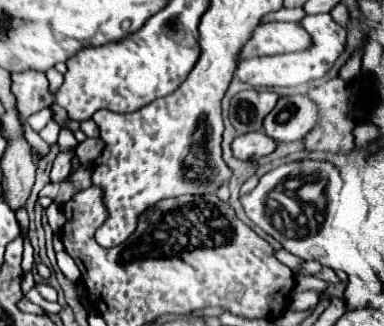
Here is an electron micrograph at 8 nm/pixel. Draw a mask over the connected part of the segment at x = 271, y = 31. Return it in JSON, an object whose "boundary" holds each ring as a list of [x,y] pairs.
{"boundary":[[[272,21],[256,29],[256,35],[244,45],[240,59],[276,53],[304,51],[312,45],[310,33],[298,21]]]}

